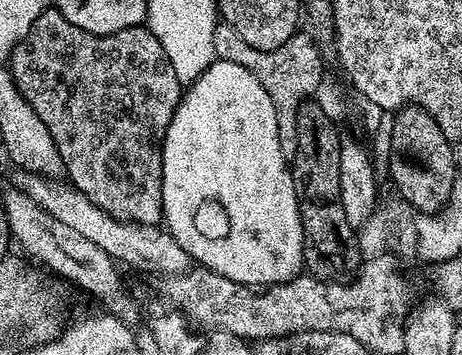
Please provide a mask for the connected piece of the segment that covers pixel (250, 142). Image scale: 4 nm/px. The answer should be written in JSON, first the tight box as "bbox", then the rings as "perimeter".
{"bbox":[163,58,303,287],"perimeter":[[[216,58],[214,63],[207,66],[205,73],[201,73],[201,77],[197,77],[194,83],[186,88],[185,94],[180,98],[179,107],[173,113],[173,121],[163,142],[163,217],[166,230],[170,231],[177,245],[181,245],[181,249],[185,249],[185,253],[189,253],[200,268],[215,271],[231,281],[246,283],[251,287],[289,282],[301,275],[300,271],[291,271],[291,254],[293,245],[303,237],[303,222],[289,161],[281,153],[277,109],[273,109],[273,101],[269,101],[265,85],[261,85],[259,78],[249,69],[245,69],[245,65]]]}

